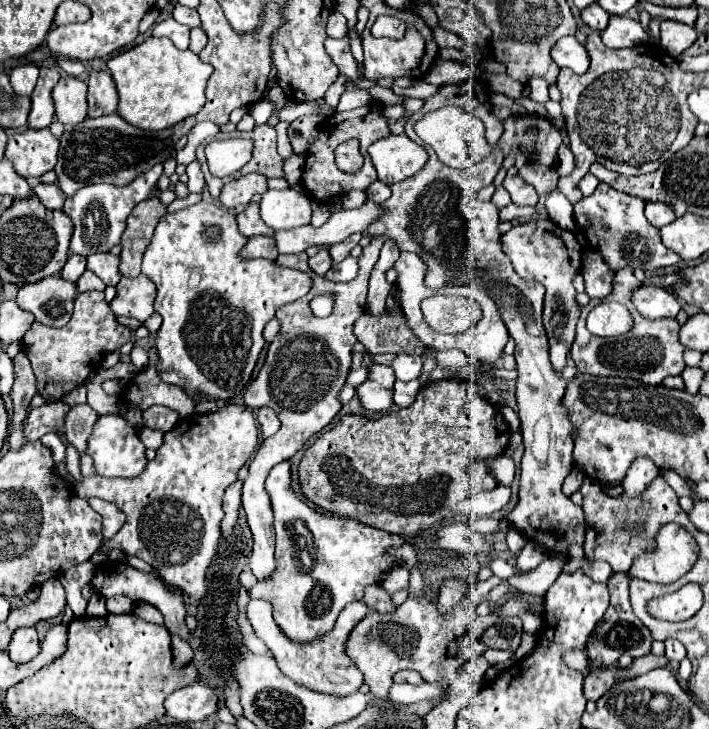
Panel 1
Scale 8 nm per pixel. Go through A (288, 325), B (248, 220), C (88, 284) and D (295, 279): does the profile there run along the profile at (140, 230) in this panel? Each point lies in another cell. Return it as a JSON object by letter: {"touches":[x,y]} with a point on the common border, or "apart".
{"A":"apart","B":"apart","C":"apart","D":{"touches":[150,242]}}

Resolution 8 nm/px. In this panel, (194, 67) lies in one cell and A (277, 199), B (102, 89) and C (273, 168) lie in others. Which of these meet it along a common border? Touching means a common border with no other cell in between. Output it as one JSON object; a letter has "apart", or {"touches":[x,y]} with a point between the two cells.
{"A":"apart","B":{"touches":[115,88]},"C":"apart"}

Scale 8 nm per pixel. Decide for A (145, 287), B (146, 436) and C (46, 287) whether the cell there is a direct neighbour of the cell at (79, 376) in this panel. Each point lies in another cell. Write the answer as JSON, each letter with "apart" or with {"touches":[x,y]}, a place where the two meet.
{"A":{"touches":[112,309]},"B":"apart","C":{"touches":[63,325]}}

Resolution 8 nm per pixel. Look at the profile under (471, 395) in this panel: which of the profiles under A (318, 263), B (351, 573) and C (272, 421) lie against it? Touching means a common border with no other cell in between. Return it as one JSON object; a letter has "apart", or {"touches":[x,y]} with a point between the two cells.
{"A":"apart","B":{"touches":[368,525]},"C":"apart"}

